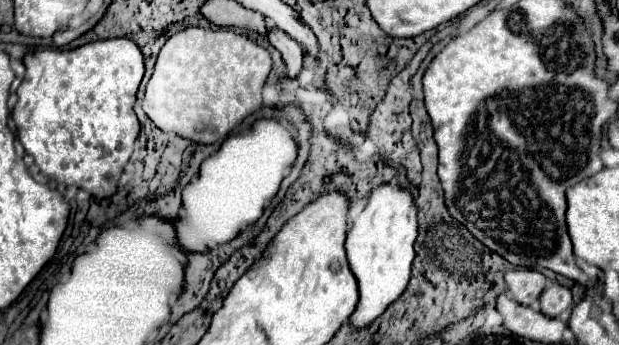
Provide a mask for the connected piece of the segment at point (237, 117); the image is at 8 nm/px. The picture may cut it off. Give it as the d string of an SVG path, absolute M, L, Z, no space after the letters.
M188 27L162 47L154 75L146 85L142 109L158 129L210 145L262 107L262 87L270 69L270 53L246 35Z

